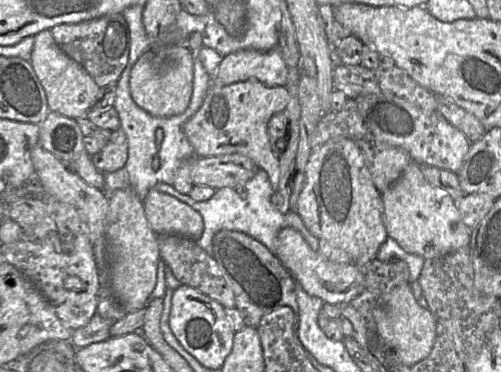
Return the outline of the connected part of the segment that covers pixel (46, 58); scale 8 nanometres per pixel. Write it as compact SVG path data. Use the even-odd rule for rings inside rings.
M42 30L34 36L30 63L44 89L49 111L73 119L86 116L100 87L81 65L58 47L50 30Z

